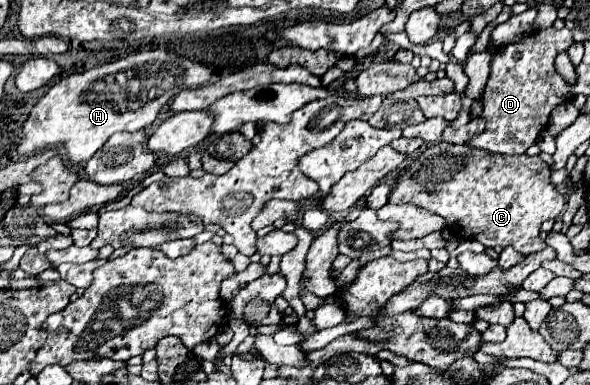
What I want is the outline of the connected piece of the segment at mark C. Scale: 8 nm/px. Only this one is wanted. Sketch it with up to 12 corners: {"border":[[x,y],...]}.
{"border":[[427,147],[389,203],[485,247],[545,249],[565,199],[539,157]]}

